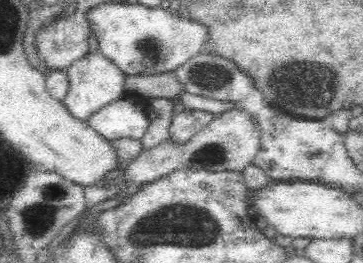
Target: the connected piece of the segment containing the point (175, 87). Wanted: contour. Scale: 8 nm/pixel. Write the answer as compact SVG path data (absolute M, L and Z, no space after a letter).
M176 71L165 72L164 74L127 75L125 90L133 91L144 97L162 97L176 99L180 94L187 92L185 82L180 80Z

